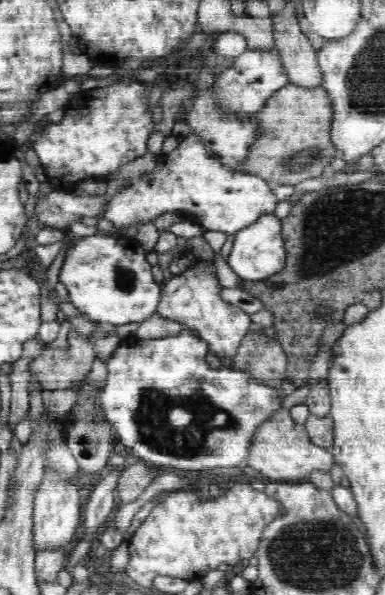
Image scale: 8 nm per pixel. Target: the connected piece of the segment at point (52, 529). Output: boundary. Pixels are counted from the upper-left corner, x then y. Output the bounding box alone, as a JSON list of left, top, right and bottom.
[34,471,81,553]

